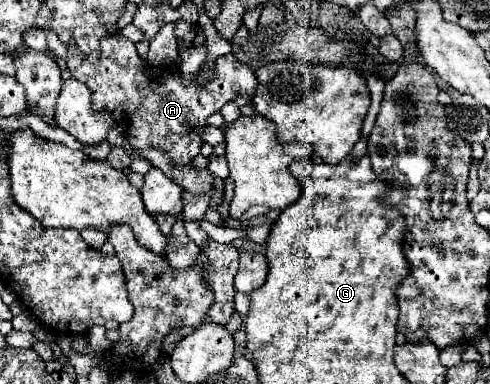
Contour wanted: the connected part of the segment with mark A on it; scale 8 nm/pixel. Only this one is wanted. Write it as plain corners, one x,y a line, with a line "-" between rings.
111,34
107,38
101,40
101,48
99,52
91,52
91,54
83,54
77,50
77,46
71,42
67,46
67,68
71,72
73,78
77,78
79,82
83,82
89,90
91,90
91,102
93,102
93,110
105,110
109,114
113,114
117,108
127,116
129,120
129,132
127,132
127,140
133,148
161,148
165,150
175,164
189,164
201,150
203,140
201,140
201,132
207,126
207,118
215,112
221,110
221,106
225,102
235,100
237,94
247,94
253,96
255,88
257,88
257,78
253,74
253,70
239,62
233,54
225,54
219,56
215,60
213,66
213,76
207,80
207,84
199,84
199,72
193,74
193,78
189,82
183,80
181,72
175,70
163,70
163,68
153,68
149,66
135,50
135,44
125,40
121,34

